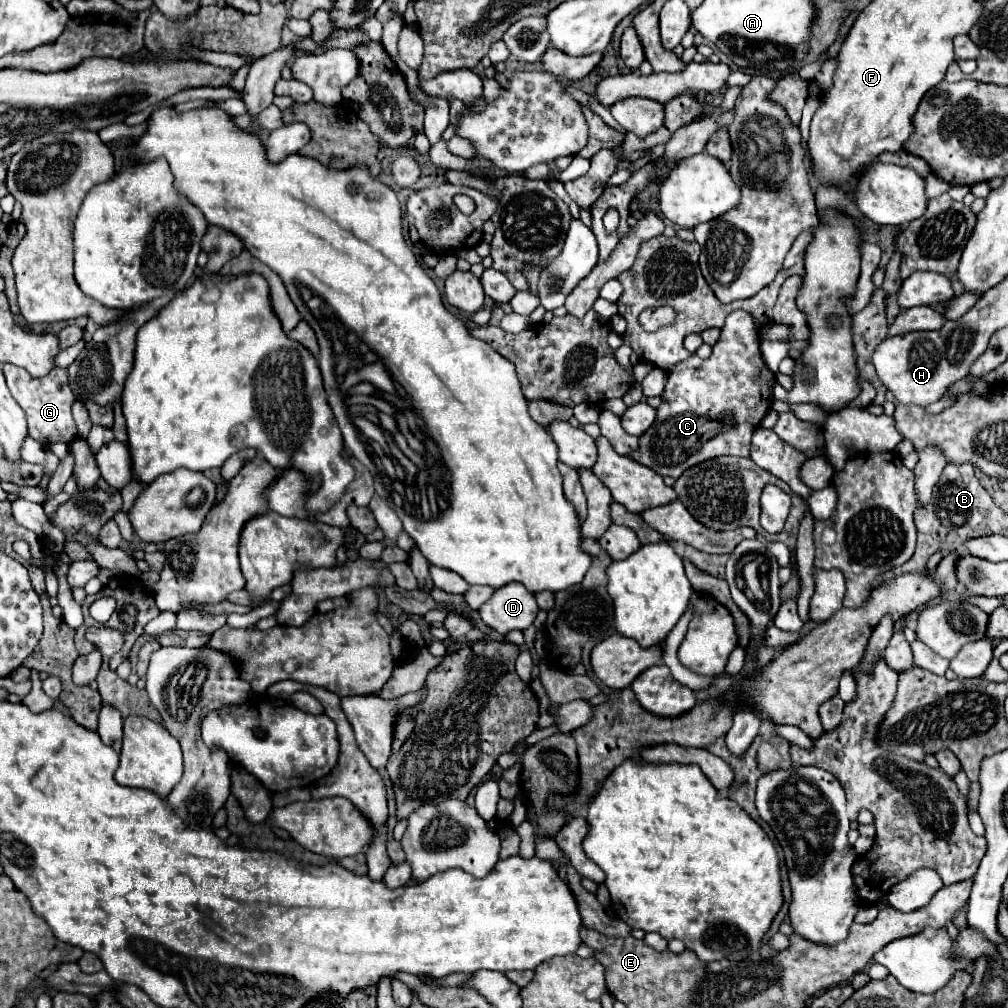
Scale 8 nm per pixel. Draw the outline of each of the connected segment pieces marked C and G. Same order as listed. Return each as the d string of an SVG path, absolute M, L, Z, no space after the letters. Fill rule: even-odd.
M746 311L730 313L726 317L726 325L722 327L720 339L714 343L712 355L708 359L700 359L696 353L692 353L690 359L678 363L672 371L668 371L668 383L662 393L662 405L658 407L656 421L644 435L640 435L640 449L630 453L630 457L650 467L658 475L670 475L674 479L678 479L688 467L720 455L748 457L752 433L772 407L774 383L776 375L766 367L760 355L760 337L752 315L748 315Z
M4 363L2 371L6 375L6 383L8 389L12 393L12 397L16 399L16 403L26 411L28 417L28 433L34 441L42 443L42 445L52 445L52 443L72 443L76 439L76 423L72 417L72 403L74 403L74 395L68 387L68 371L62 367L54 367L46 377L34 379L30 377L24 369Z

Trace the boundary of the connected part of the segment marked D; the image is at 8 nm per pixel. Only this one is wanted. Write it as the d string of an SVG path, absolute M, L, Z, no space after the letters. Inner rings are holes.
M508 583L508 587L500 587L494 595L478 609L480 619L500 635L530 627L538 613L538 603L534 595L522 583Z

